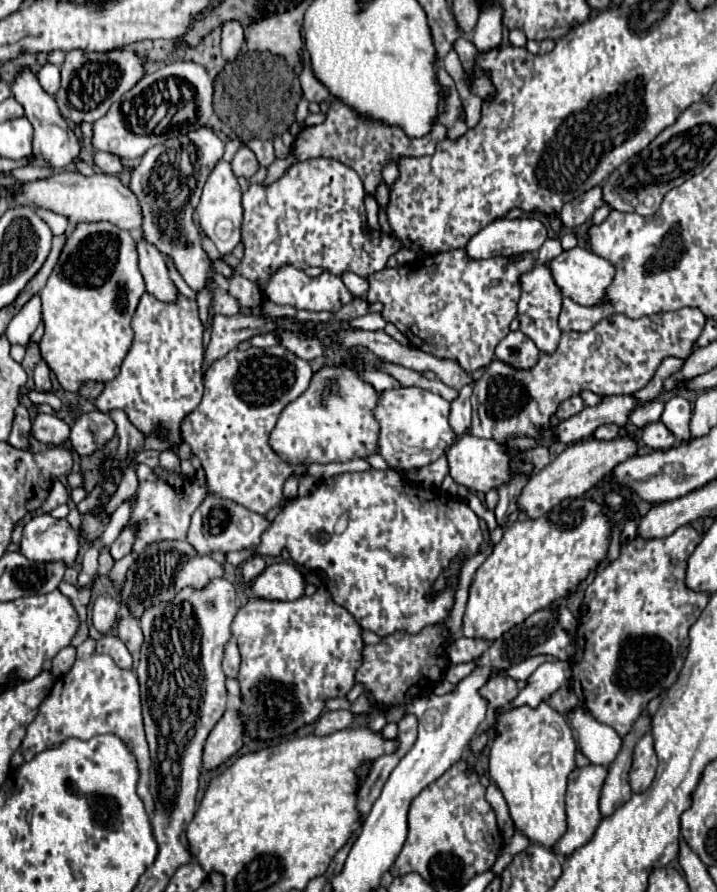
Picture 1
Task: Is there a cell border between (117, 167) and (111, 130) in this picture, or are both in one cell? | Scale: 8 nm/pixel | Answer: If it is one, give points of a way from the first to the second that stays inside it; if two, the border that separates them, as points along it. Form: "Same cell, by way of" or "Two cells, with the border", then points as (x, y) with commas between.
Two cells, with the border (92, 152), (110, 152), (110, 154), (115, 154), (116, 156), (119, 156), (126, 163)

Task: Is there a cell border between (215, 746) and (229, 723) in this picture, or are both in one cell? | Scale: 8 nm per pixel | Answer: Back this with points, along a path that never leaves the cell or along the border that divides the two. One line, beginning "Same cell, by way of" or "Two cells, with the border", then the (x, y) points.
Same cell, by way of (226, 737)

